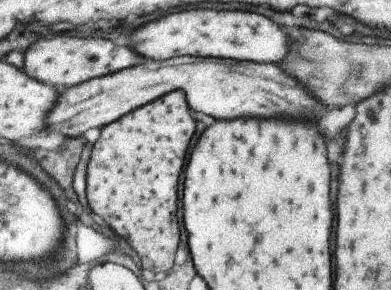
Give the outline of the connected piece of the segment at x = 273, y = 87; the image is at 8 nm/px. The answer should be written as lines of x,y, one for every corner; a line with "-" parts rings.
172,56
166,60
143,59
131,69
123,69
99,79
93,78
73,87
59,89
54,104
44,117
43,133
58,133
67,138
78,138
91,127
100,129
123,114
175,90
185,94
186,104
193,107
193,111
199,111
213,119
235,119
247,115
291,115
295,119
313,117
317,121
319,115
328,110
275,65

